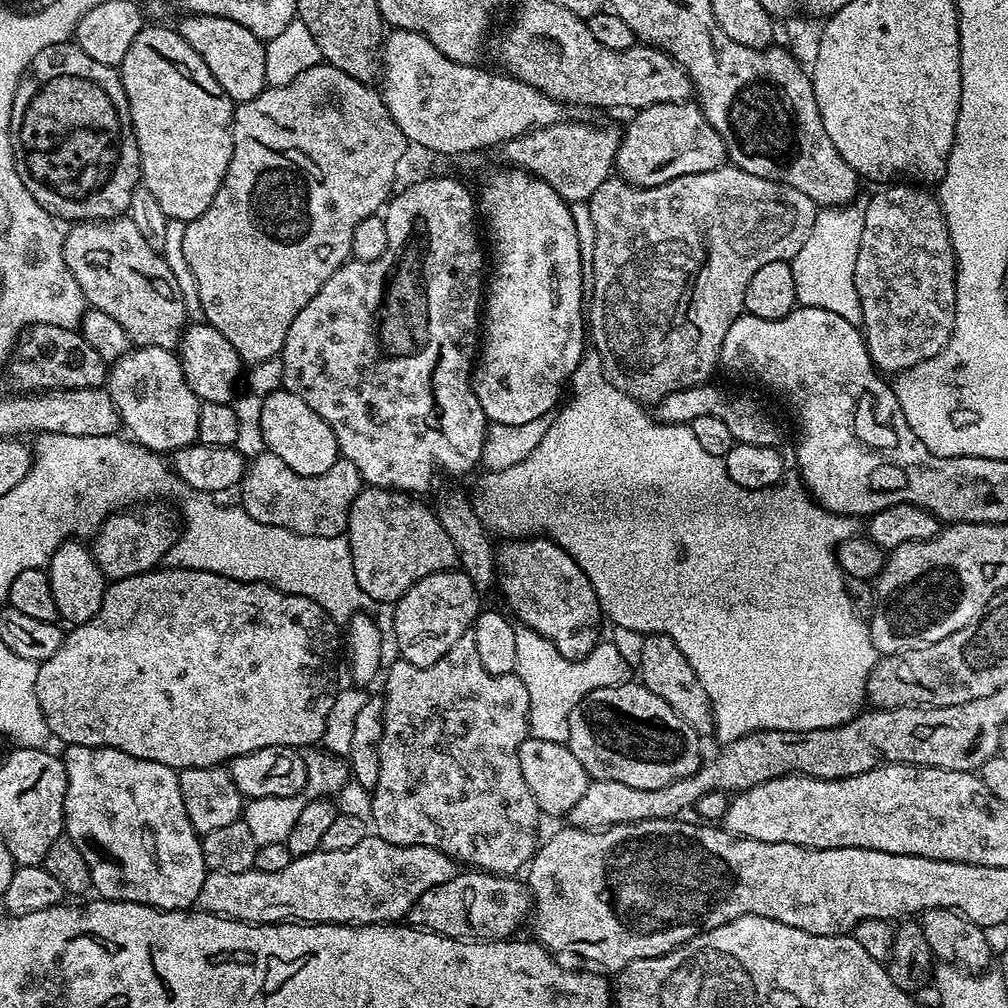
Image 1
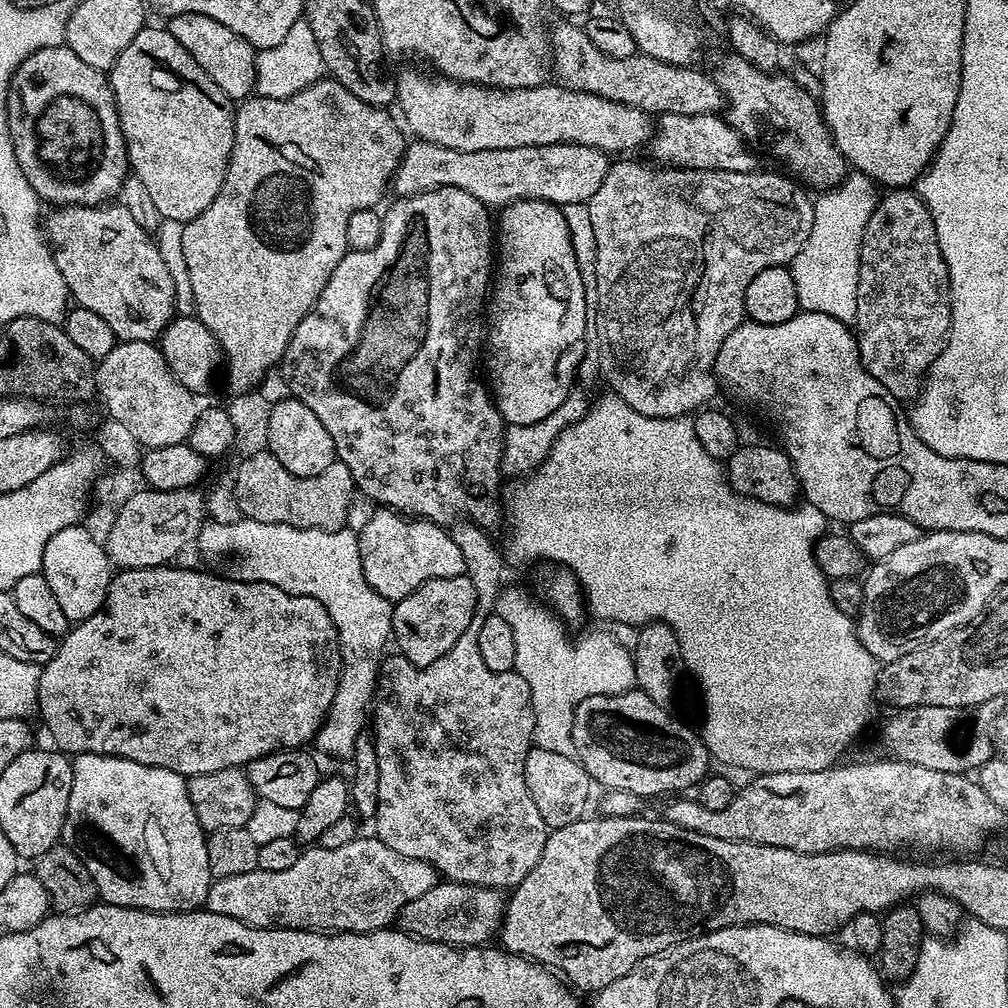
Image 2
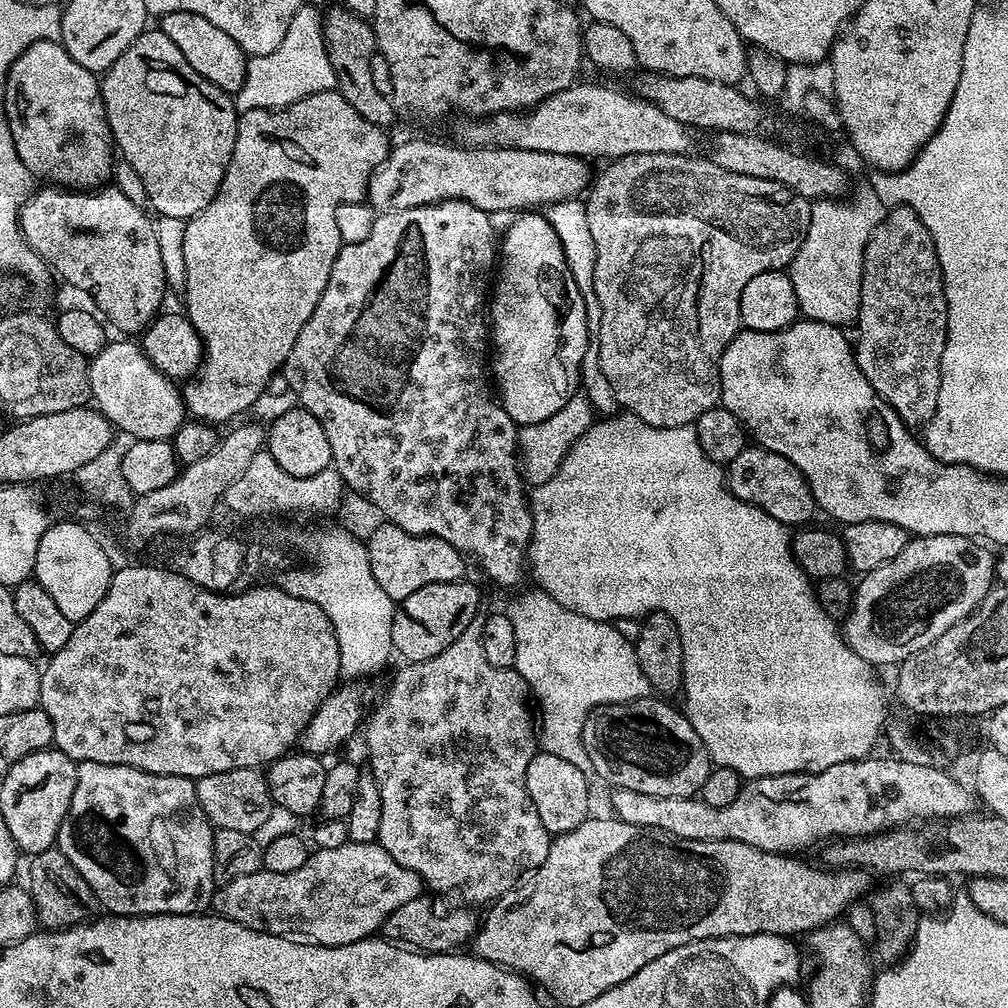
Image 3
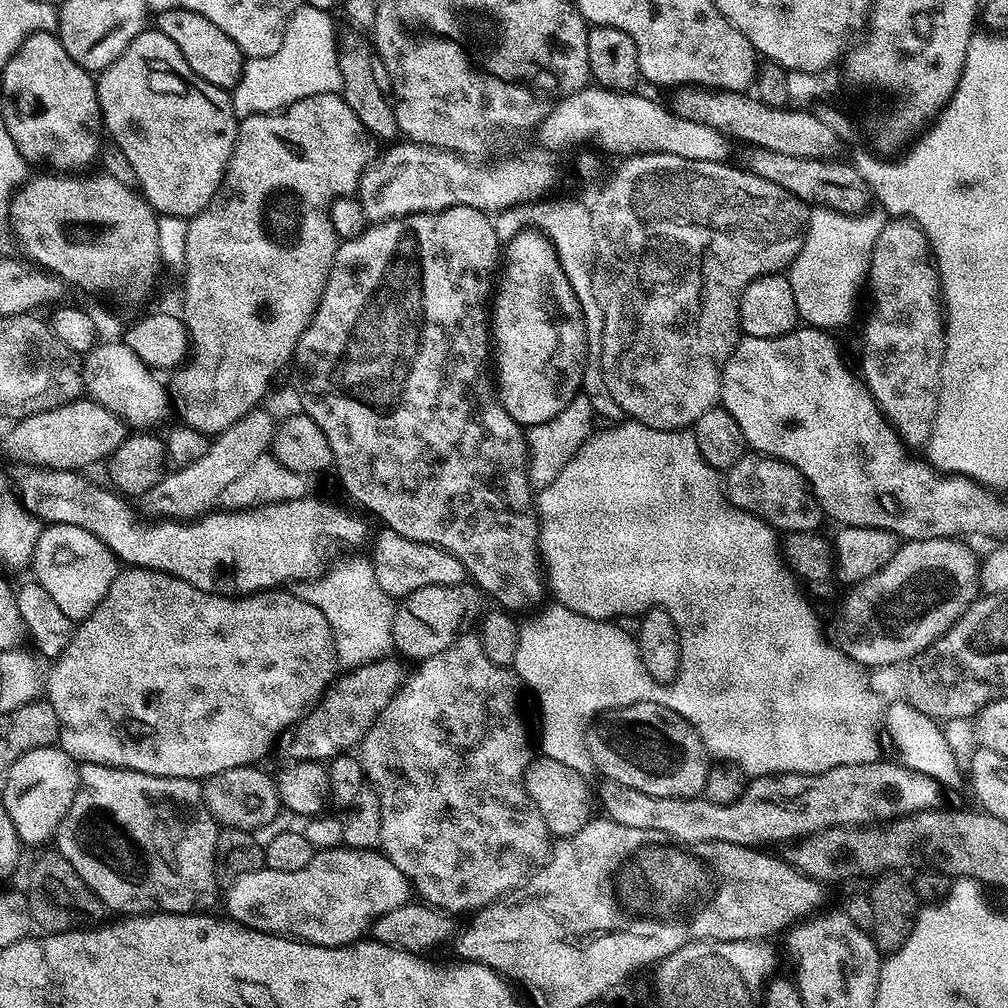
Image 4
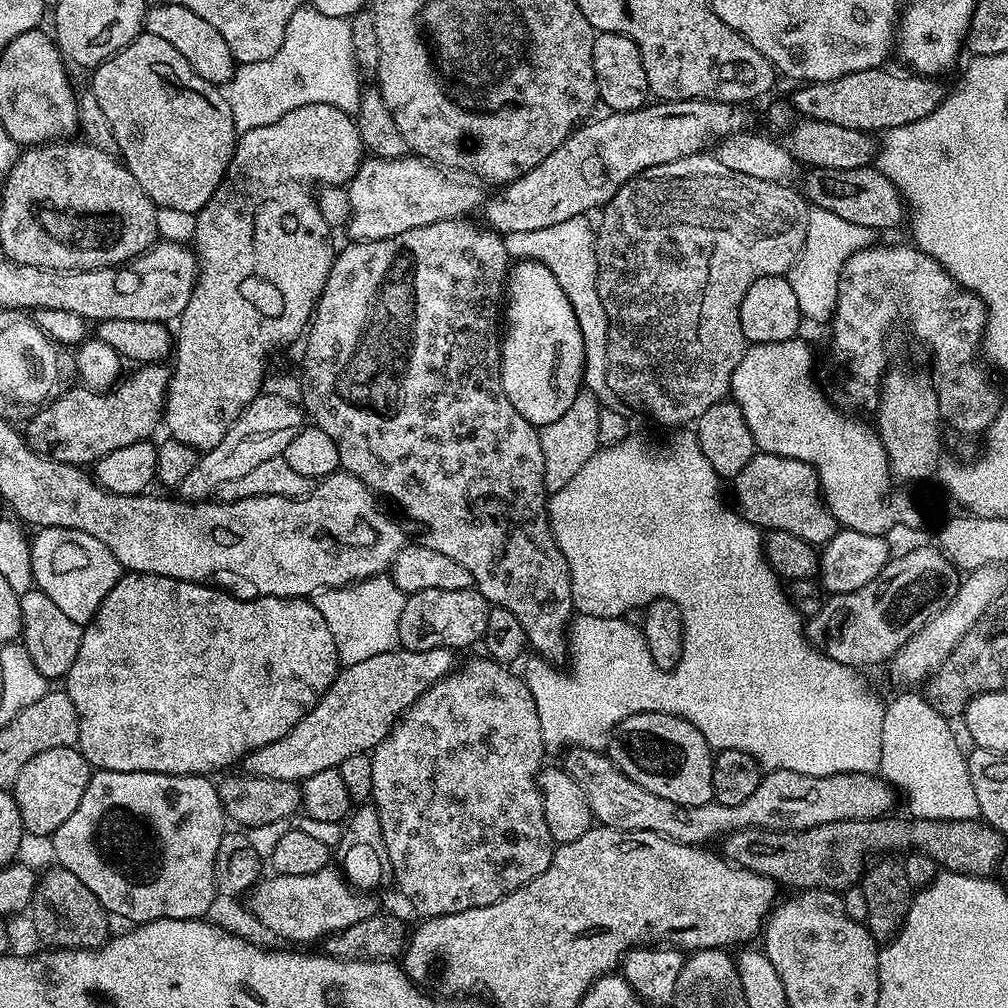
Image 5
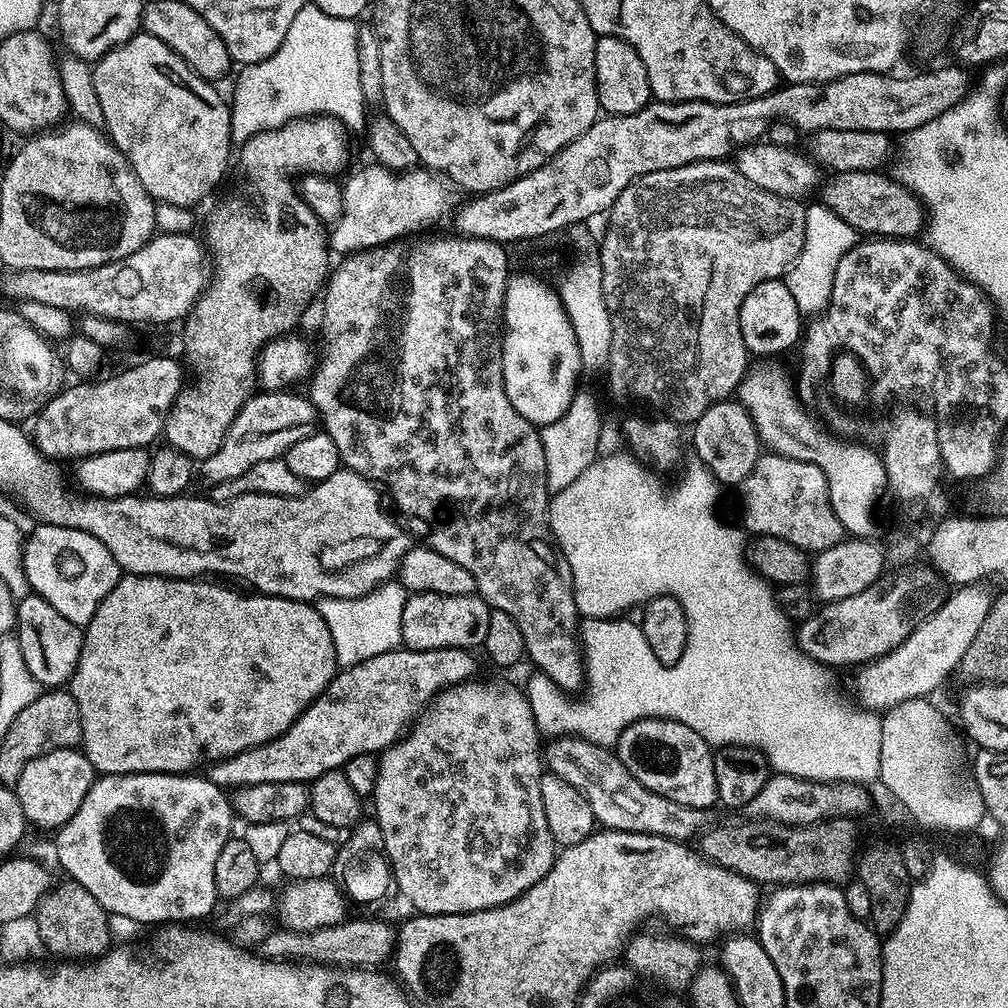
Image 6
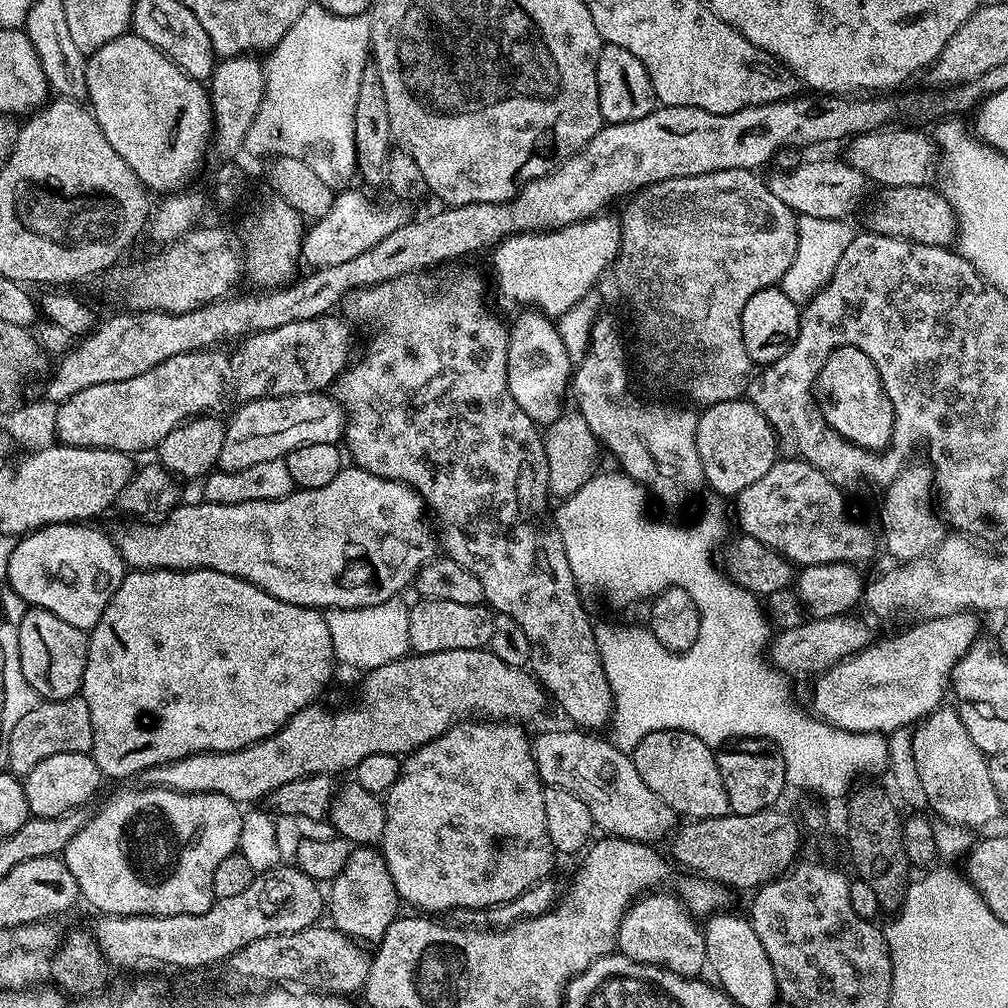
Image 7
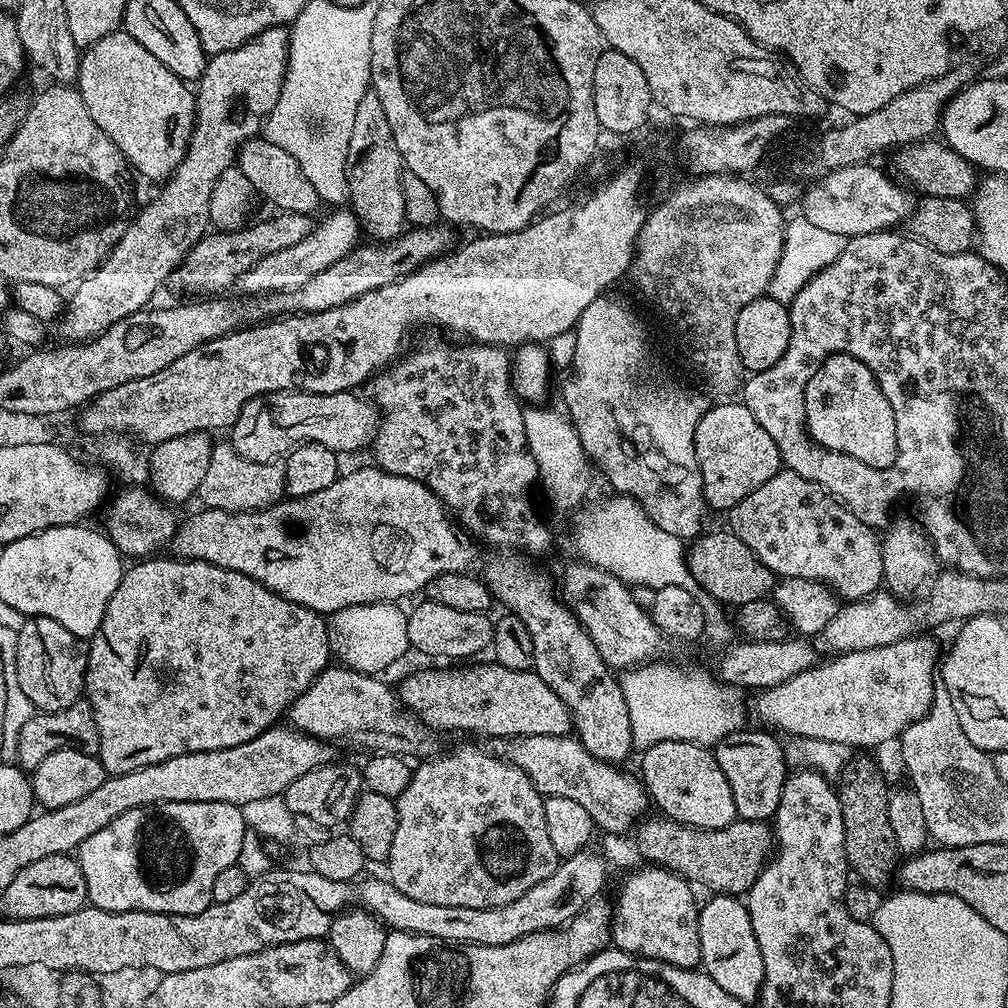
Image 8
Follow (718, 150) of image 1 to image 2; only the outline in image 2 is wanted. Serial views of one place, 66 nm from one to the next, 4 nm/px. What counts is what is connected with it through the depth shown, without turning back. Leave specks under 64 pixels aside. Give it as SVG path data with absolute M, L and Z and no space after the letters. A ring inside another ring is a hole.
M666 114L655 121L650 137L652 156L664 166L697 168L707 172L755 172L756 156L751 152L749 141L735 132L723 115L713 114Z

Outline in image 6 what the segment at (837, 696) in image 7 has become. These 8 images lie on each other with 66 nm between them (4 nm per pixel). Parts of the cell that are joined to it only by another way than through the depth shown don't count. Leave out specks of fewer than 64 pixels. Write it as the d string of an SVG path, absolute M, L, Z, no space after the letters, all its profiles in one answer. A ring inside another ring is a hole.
M962 586L956 592L945 599L944 604L934 614L928 617L912 631L910 635L892 652L879 656L877 660L869 660L859 669L856 676L856 700L855 703L861 709L871 710L880 714L906 702L908 699L922 699L931 697L932 691L951 674L957 667L963 665L966 650L970 650L970 642L982 630L982 622L986 622L986 614L990 607L990 596L983 592L980 586Z

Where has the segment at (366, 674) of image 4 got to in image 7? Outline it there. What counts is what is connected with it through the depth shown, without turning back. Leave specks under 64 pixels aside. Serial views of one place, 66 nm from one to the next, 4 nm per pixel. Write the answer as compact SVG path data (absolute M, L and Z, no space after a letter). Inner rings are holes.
M488 648L470 650L438 650L409 654L402 660L395 660L386 666L378 666L367 673L360 684L360 697L349 708L337 712L327 712L324 708L309 706L303 708L294 718L290 718L273 736L254 742L242 750L233 752L203 752L175 760L169 764L159 764L140 773L141 785L150 788L165 788L175 792L194 794L222 794L241 806L248 806L251 800L262 801L274 790L294 779L307 776L327 776L334 772L354 770L362 758L370 754L390 754L400 756L411 754L424 744L438 738L457 722L469 718L483 718L488 722L525 722L532 720L544 708L546 692L531 671L524 668L506 666Z

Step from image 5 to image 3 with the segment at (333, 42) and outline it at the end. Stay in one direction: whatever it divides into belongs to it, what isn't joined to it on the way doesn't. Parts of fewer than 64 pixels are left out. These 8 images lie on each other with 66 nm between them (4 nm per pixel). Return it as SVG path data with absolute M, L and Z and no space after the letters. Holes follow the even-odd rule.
M305 6L294 14L294 18L290 18L290 27L286 29L278 50L249 59L246 82L242 82L240 89L235 92L234 103L237 113L284 108L310 94L330 92L335 88L336 75L326 50L321 9Z

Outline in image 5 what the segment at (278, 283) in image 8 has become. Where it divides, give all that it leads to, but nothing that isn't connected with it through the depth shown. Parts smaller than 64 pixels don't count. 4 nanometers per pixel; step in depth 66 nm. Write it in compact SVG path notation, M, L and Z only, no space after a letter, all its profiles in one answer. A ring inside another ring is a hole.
M415 154L400 156L397 160L381 156L365 159L347 185L352 213L346 232L356 242L385 240L418 226L467 217L475 208L477 211L486 199L486 192L479 188L481 185L459 184L447 175L451 176L443 167Z

